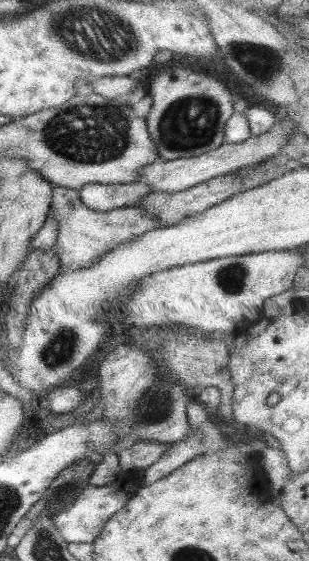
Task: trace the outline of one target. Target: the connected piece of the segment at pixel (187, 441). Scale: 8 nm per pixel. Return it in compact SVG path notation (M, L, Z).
M195 400L189 402L186 412L191 433L168 444L168 448L154 464L140 471L142 487L160 480L163 476L168 476L195 456L217 451L230 443L233 444L216 429L208 417L206 407L200 402Z

